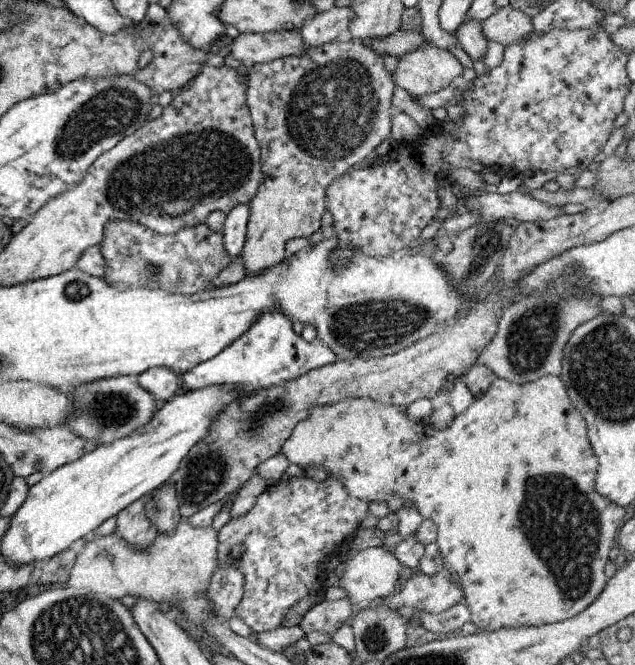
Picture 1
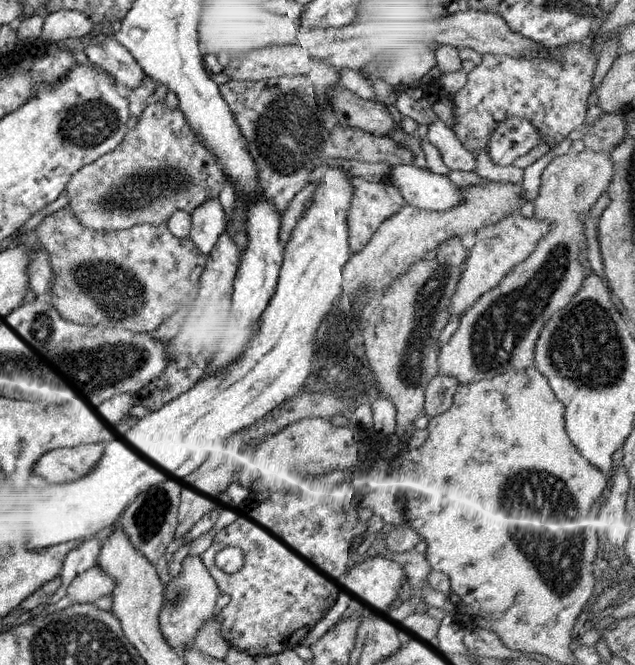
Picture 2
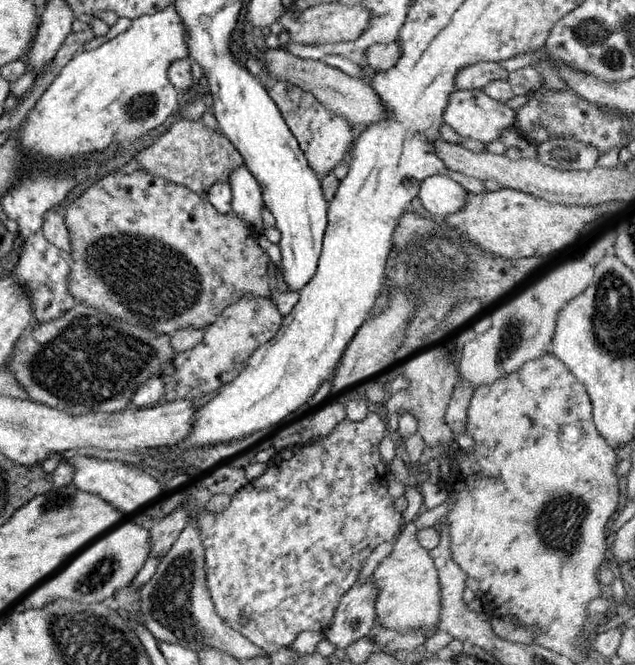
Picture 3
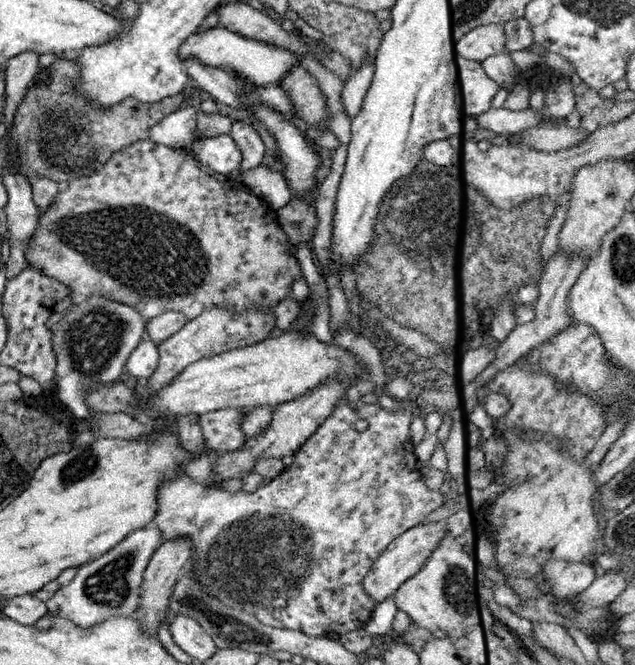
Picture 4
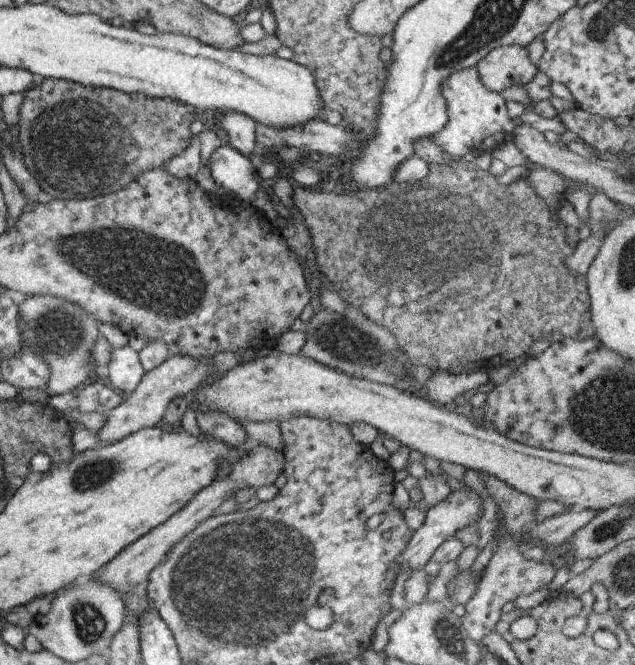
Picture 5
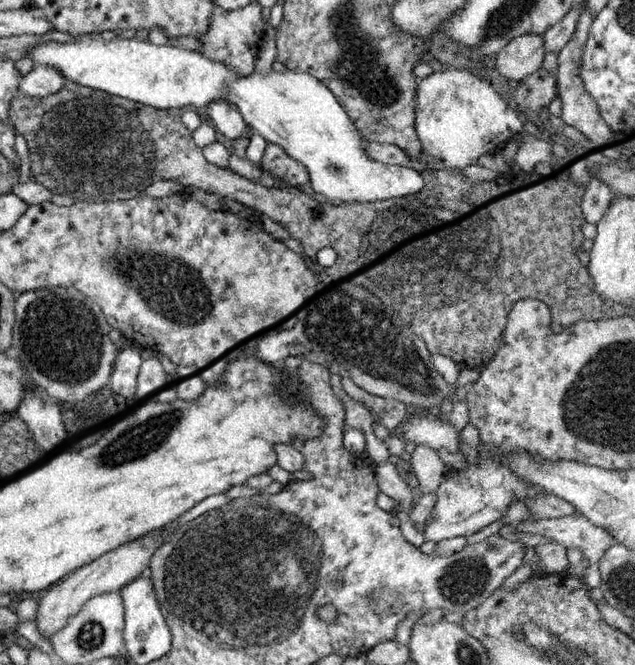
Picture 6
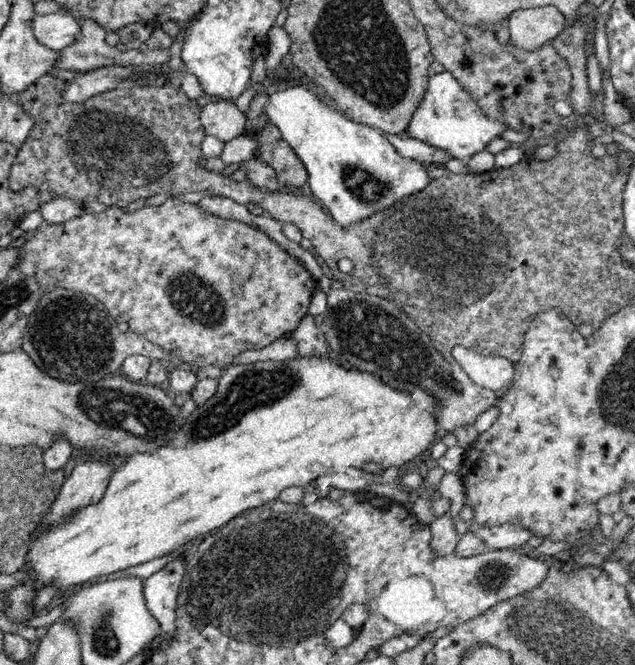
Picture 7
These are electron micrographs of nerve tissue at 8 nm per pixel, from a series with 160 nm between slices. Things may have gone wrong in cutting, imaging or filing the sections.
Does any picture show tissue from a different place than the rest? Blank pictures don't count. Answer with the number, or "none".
none

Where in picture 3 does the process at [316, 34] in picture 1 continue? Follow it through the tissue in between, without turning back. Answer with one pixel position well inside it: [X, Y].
[388, 7]

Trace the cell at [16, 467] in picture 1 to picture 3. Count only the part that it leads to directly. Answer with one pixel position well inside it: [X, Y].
[138, 496]

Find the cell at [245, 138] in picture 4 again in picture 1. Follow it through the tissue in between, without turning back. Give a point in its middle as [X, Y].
[235, 224]

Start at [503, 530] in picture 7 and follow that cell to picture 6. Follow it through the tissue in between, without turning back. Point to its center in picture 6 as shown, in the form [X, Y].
[592, 541]

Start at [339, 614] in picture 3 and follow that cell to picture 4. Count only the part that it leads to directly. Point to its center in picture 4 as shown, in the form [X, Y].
[405, 555]

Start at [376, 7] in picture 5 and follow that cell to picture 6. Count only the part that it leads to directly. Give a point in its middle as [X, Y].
[429, 4]

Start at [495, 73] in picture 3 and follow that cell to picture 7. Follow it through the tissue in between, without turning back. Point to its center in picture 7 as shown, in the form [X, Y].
[529, 29]

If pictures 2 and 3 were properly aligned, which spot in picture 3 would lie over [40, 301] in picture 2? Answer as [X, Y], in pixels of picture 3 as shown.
[80, 286]

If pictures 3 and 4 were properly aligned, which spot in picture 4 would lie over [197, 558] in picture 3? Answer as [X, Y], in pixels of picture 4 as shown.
[223, 548]

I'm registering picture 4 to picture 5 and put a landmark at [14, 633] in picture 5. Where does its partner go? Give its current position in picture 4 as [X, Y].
[33, 620]

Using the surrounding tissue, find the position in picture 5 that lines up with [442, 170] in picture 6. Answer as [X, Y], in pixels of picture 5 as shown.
[437, 160]

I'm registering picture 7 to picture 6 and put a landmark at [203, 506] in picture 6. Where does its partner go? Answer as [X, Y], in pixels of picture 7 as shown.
[223, 520]

